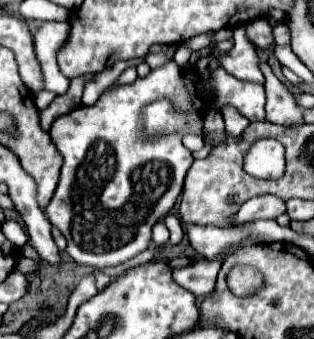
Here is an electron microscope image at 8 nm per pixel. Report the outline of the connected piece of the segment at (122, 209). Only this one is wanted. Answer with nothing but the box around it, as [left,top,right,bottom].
[45,61,195,269]

